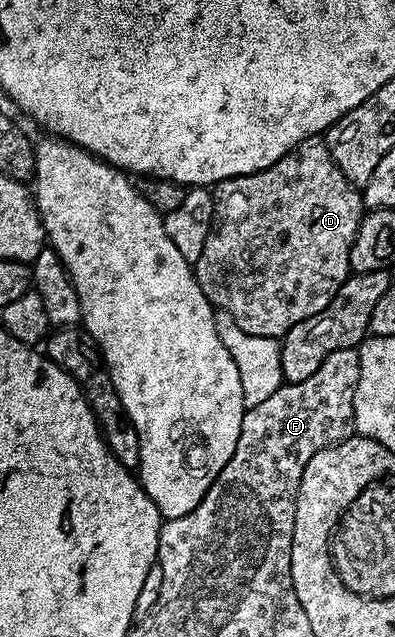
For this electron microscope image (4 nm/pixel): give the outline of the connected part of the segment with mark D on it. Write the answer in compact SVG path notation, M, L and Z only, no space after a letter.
M319 135L307 136L266 170L221 180L214 188L216 216L194 271L213 309L230 314L242 330L255 336L283 338L298 322L326 310L350 275L350 246L366 209L361 193L334 162Z

